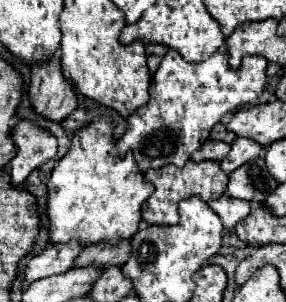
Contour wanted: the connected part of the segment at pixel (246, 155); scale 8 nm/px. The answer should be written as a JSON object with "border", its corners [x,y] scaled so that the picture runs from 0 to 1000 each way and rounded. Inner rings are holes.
{"border":[[[832,454],[811,474],[804,507],[769,533],[769,553],[783,560],[783,573],[811,573],[818,560],[832,560],[839,546],[853,546],[860,533],[881,533],[881,520],[909,513],[909,480],[895,480],[895,467],[867,467],[853,454]]]}

